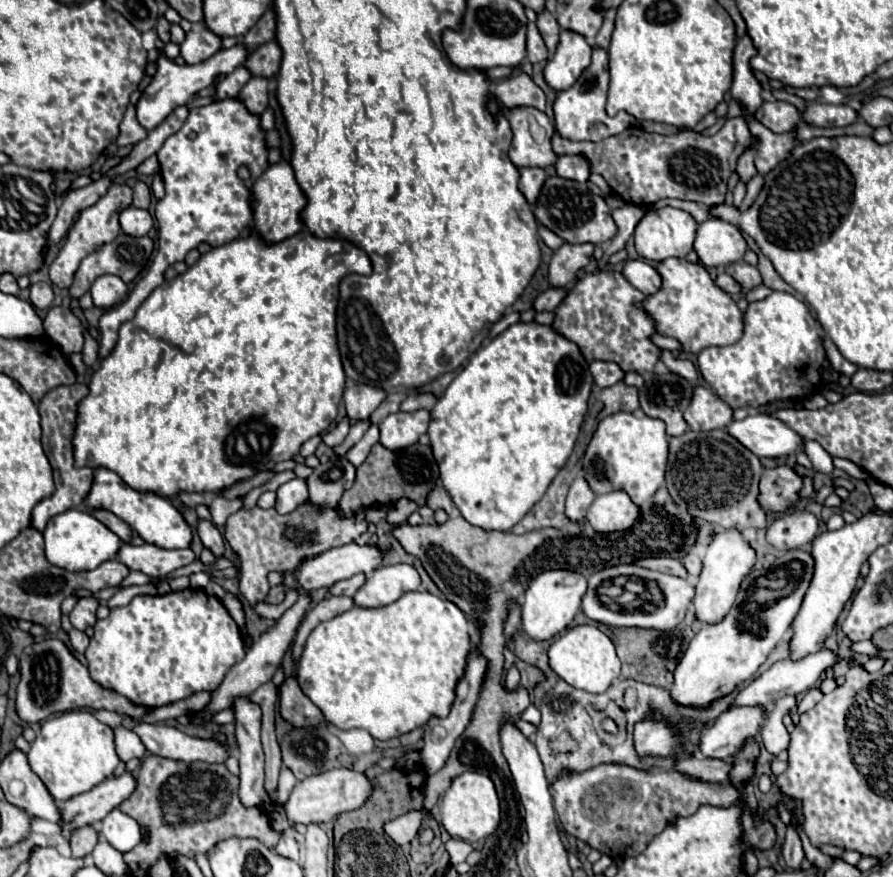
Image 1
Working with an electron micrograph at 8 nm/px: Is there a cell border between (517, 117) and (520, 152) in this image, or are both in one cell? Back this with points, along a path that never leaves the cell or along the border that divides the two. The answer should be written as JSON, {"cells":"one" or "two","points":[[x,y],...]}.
{"cells":"one","points":[[525,119]]}

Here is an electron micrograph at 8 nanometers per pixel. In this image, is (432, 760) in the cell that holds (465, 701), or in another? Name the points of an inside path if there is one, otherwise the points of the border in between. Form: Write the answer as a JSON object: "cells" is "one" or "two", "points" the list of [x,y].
{"cells":"one","points":[[454,731]]}

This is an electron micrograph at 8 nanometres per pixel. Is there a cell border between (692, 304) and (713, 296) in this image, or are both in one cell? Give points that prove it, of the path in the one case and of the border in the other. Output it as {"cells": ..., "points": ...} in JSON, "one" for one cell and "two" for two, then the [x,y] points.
{"cells":"one","points":[[712,295]]}

